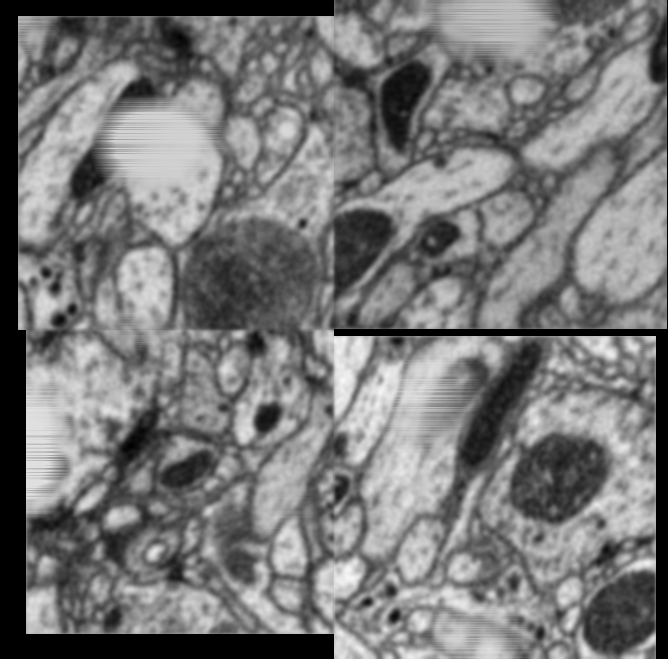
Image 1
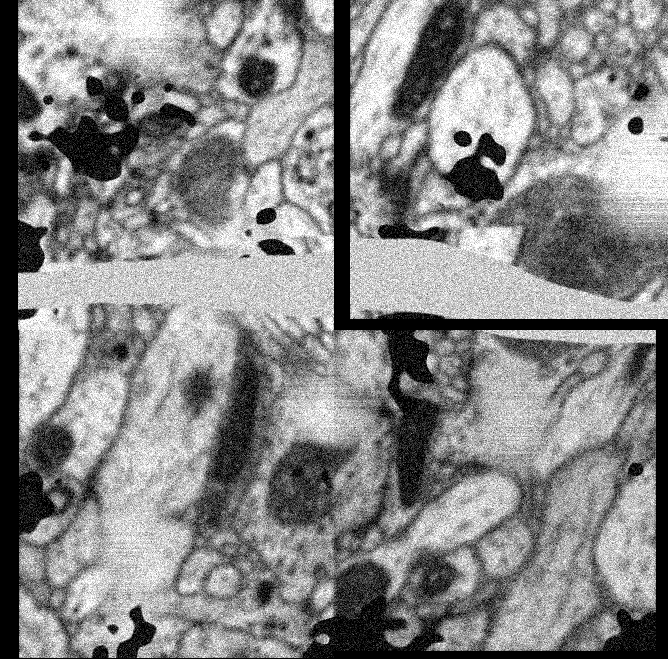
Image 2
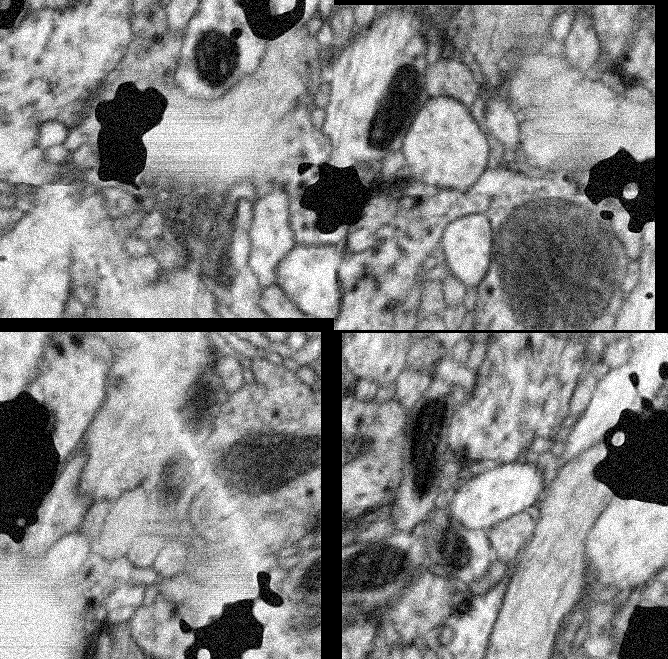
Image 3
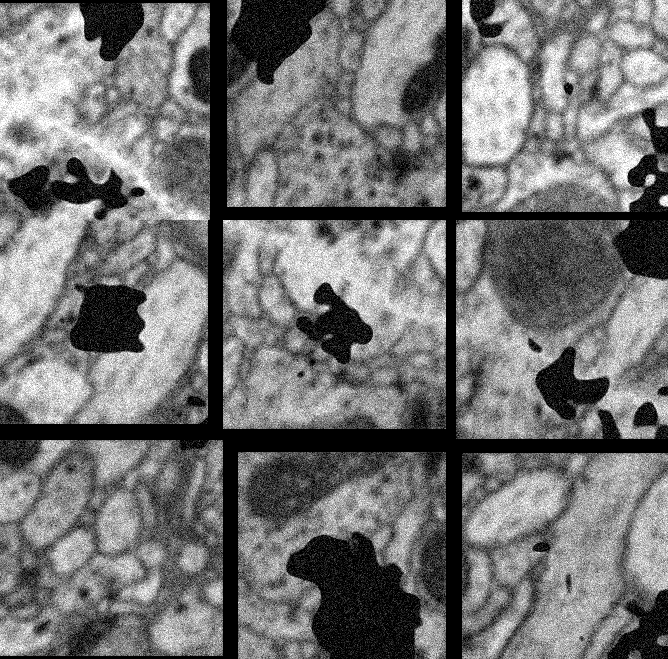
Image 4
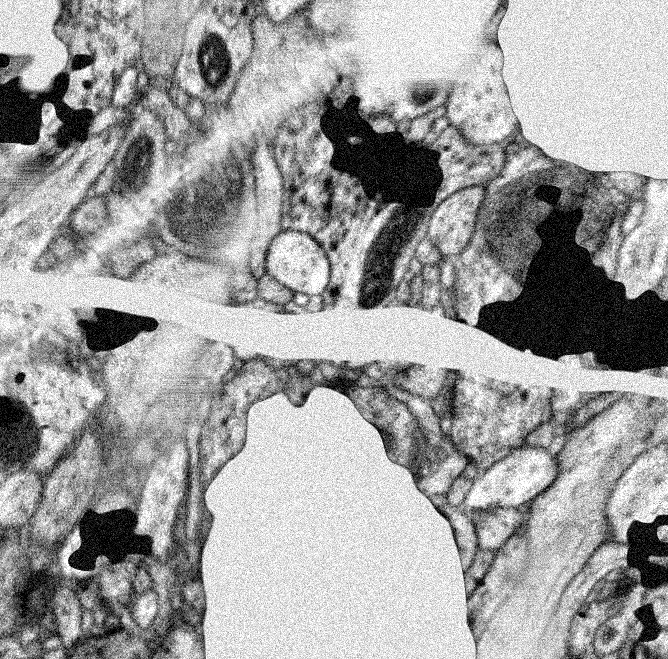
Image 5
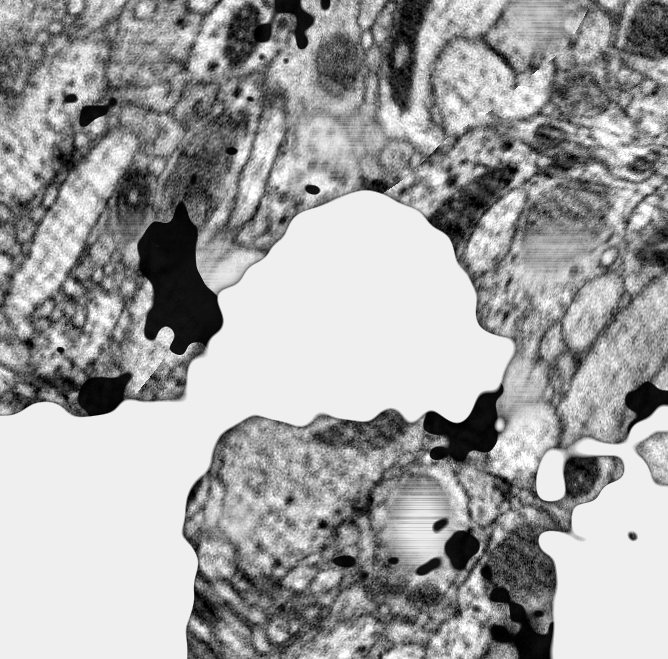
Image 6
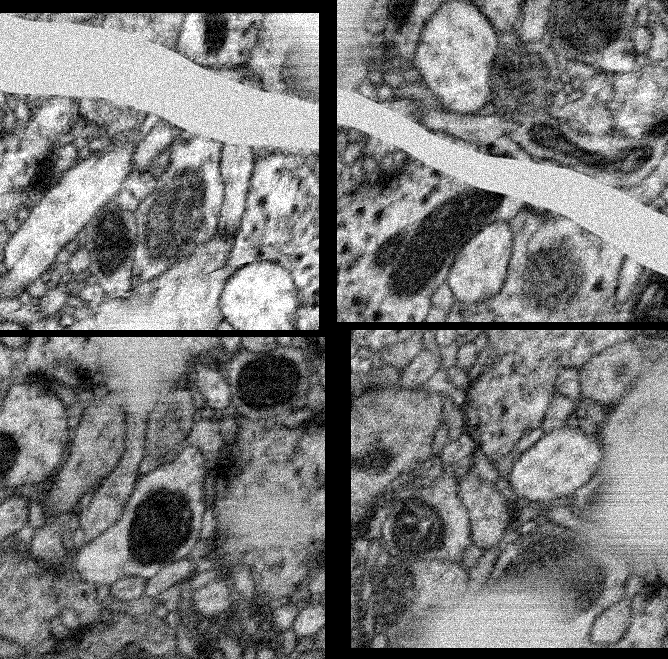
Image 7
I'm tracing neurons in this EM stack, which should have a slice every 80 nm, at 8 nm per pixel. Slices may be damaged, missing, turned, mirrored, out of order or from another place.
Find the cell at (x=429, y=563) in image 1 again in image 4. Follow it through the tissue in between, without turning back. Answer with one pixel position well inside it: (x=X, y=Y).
(x=120, y=523)

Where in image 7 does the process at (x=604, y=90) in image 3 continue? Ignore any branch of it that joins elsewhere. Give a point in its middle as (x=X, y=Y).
(x=594, y=20)

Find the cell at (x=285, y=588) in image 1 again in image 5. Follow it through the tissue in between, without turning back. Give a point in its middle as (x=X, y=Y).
(x=272, y=291)

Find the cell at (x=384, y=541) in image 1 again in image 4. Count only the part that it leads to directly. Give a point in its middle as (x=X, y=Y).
(x=142, y=367)

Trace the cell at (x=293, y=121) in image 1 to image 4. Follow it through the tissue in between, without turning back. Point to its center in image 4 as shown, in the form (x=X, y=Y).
(x=594, y=120)

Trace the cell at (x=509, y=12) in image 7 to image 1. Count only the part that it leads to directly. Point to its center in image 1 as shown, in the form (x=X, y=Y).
(x=196, y=96)

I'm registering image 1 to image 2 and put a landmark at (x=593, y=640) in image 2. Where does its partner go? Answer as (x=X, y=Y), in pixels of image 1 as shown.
(x=568, y=317)

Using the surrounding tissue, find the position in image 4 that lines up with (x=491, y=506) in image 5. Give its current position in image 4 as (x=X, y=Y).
(x=506, y=527)

